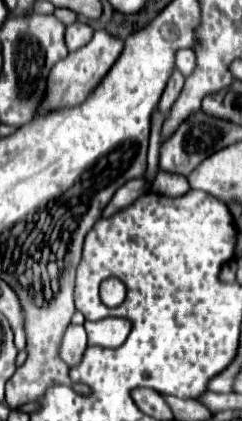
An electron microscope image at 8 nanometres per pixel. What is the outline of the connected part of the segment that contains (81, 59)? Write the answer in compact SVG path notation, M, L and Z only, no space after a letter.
M106 29L94 31L94 37L88 45L82 49L70 53L66 59L54 65L54 73L50 73L50 89L46 93L46 101L42 101L42 109L50 109L50 105L76 105L78 101L84 101L88 93L102 81L102 77L110 71L110 67L116 63L124 49L124 41Z

